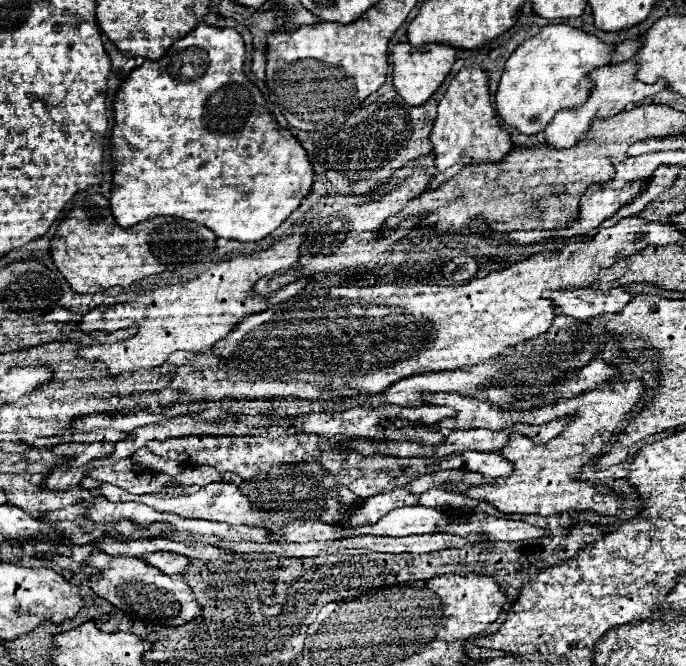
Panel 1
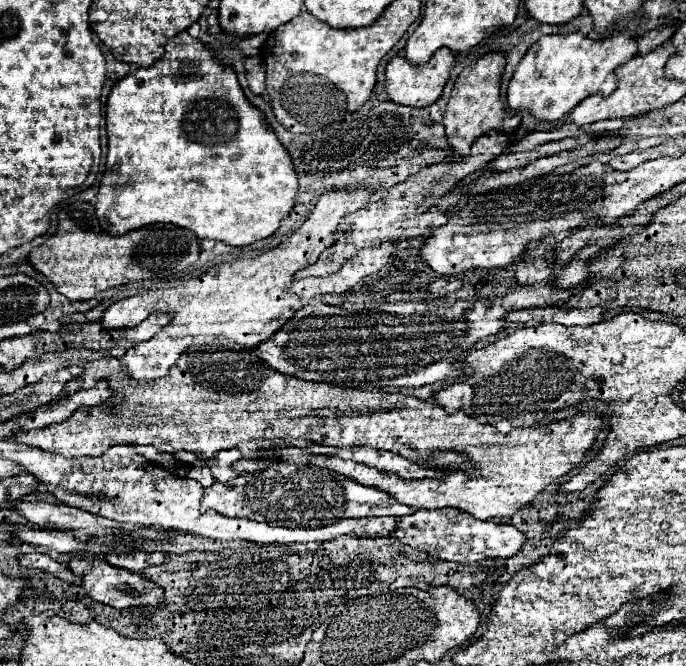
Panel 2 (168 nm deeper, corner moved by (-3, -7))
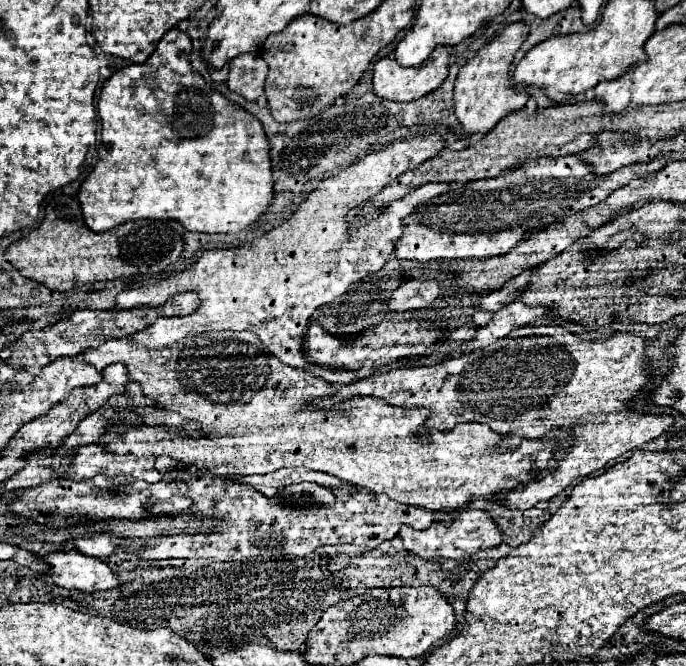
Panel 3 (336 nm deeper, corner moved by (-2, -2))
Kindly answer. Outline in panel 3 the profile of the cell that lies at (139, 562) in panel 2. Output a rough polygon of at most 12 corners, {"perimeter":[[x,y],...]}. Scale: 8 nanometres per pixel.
{"perimeter":[[110,533],[78,535],[74,547],[84,555],[106,559],[122,539]]}

